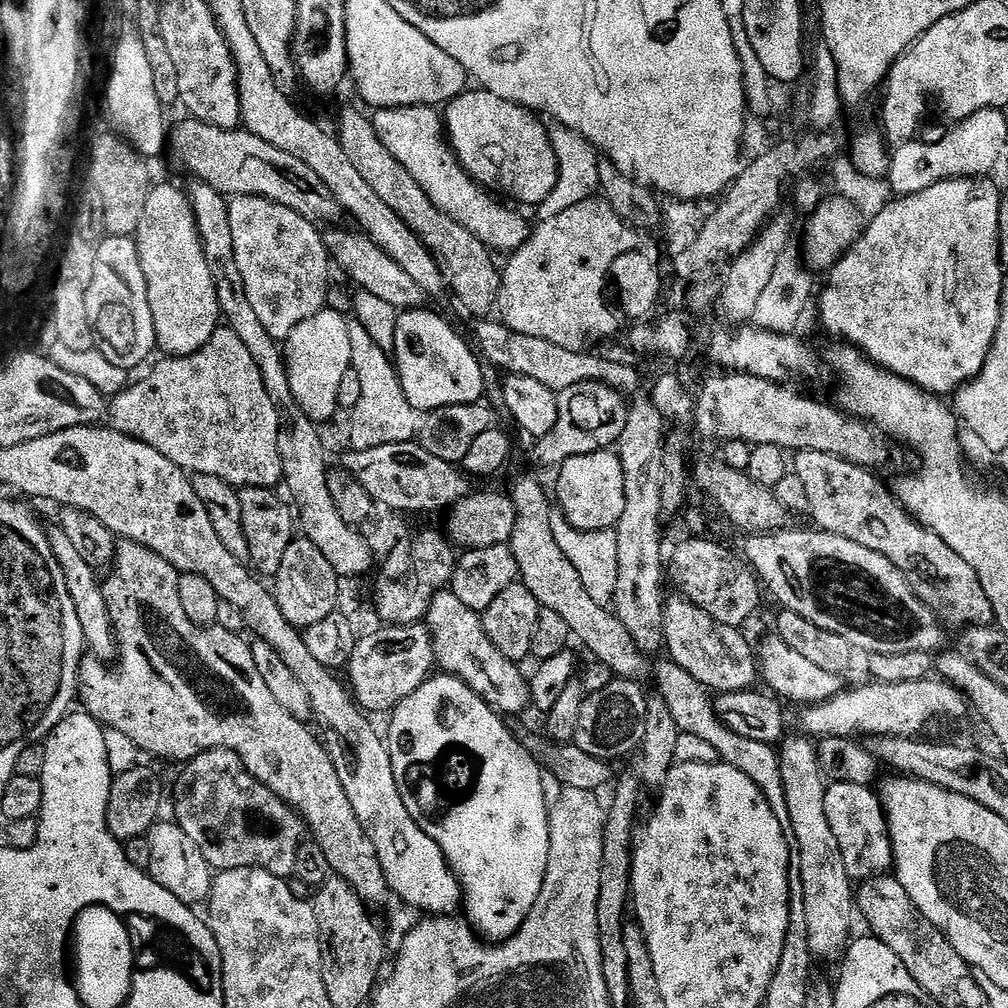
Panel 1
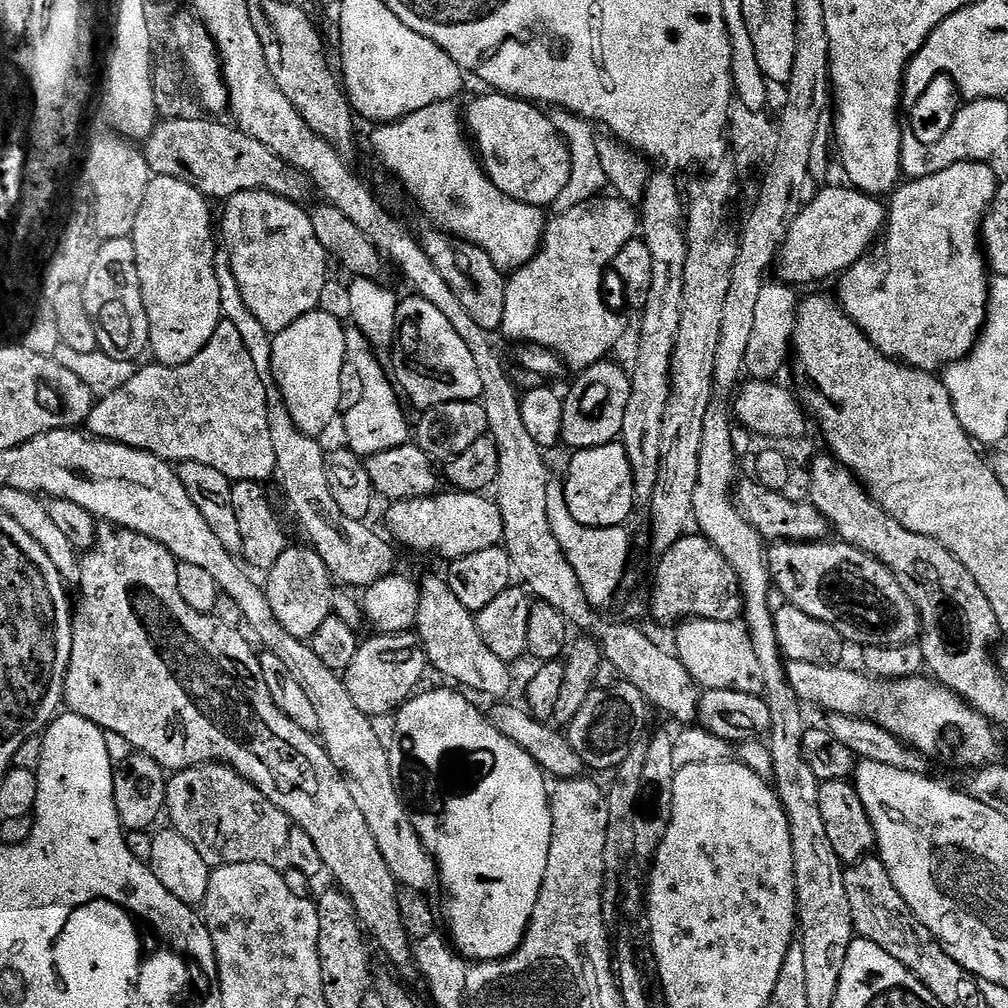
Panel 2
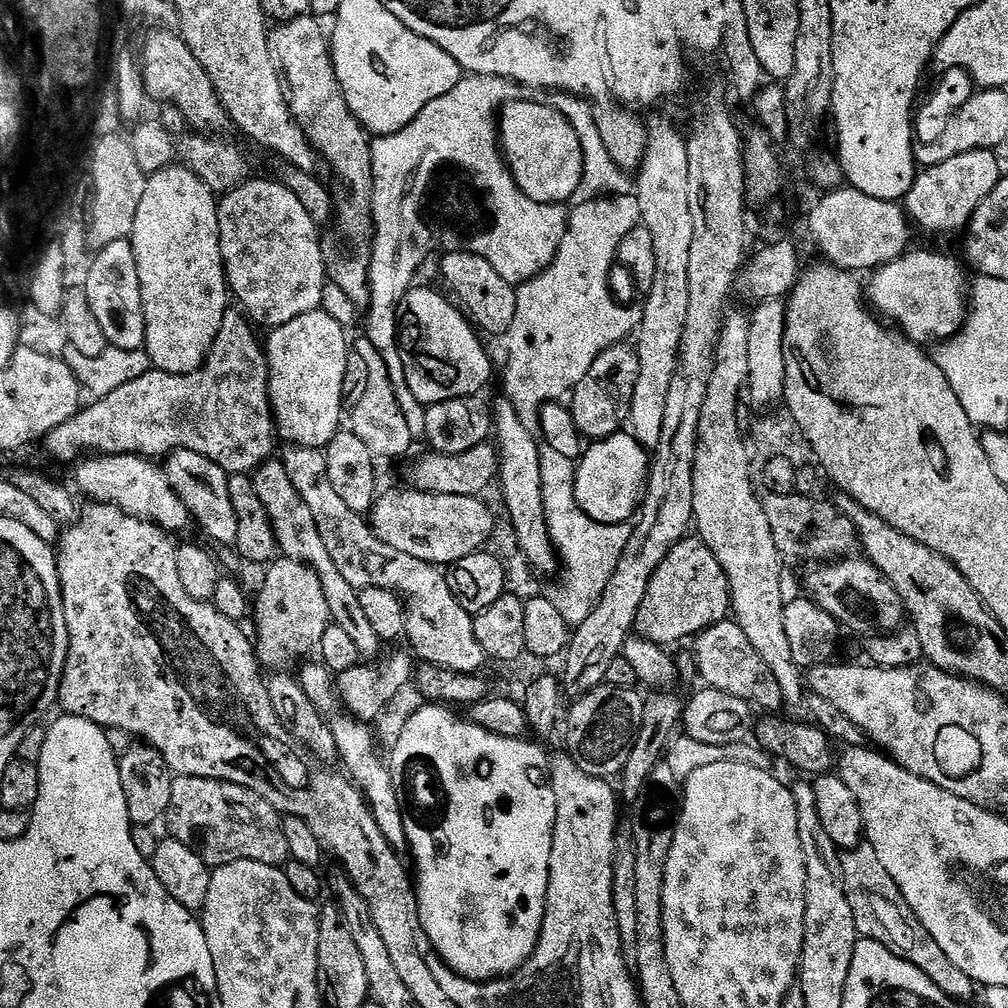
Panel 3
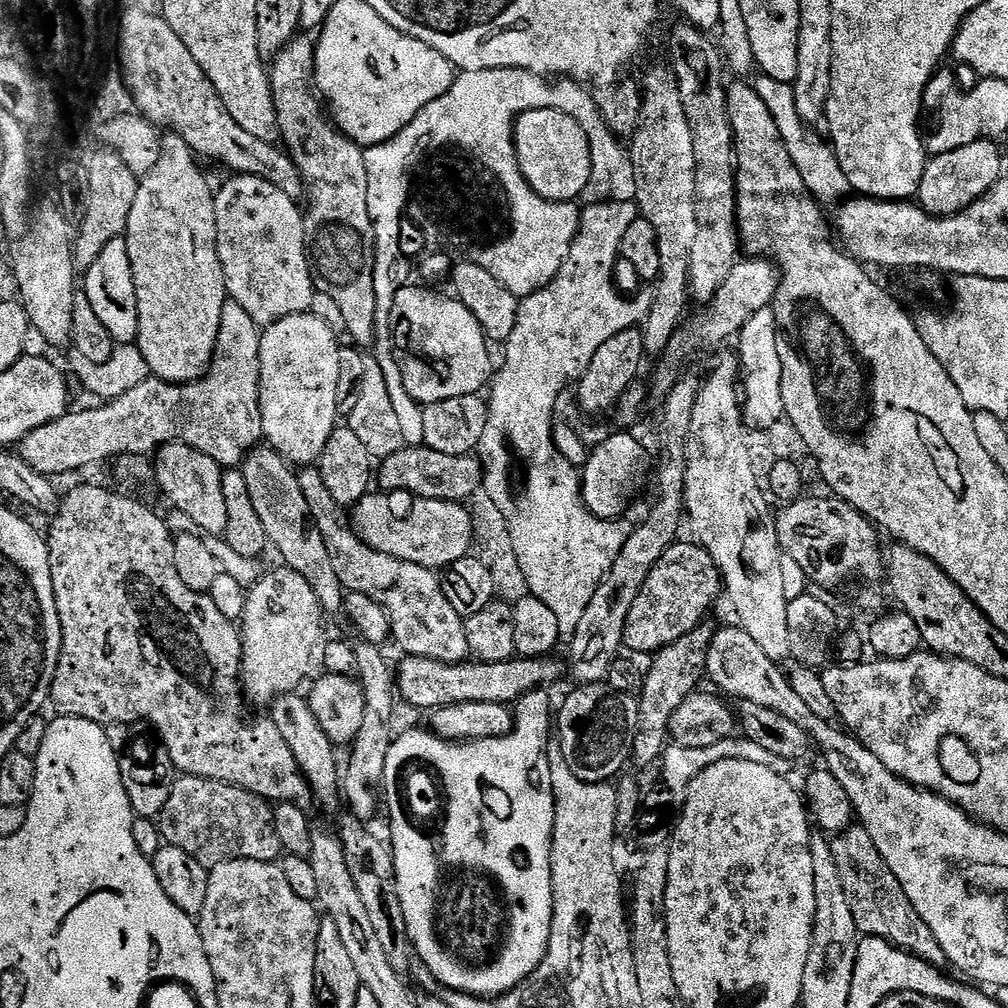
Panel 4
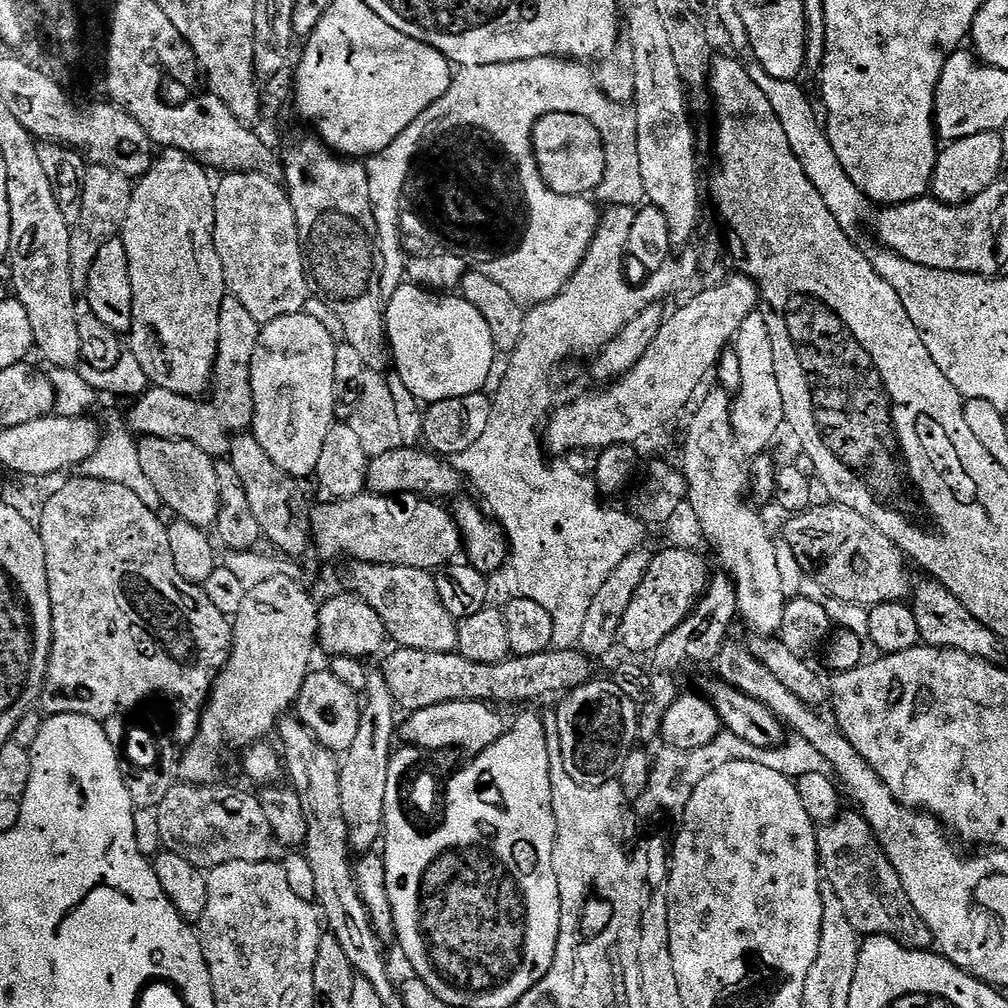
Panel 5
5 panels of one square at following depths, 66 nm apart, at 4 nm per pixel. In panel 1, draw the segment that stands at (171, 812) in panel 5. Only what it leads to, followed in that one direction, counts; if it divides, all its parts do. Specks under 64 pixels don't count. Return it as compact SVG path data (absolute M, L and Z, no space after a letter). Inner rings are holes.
M225 748L206 750L181 768L174 820L202 850L202 858L213 870L261 868L275 876L293 875L298 850L306 840L305 822L246 770L238 754Z

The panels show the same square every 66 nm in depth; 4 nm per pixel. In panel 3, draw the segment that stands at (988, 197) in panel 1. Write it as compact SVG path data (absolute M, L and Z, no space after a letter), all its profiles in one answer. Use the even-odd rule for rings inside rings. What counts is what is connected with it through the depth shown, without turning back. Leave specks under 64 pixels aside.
M983 148L946 158L938 166L926 168L916 173L916 180L910 186L902 207L911 223L924 232L956 232L967 229L972 215L982 206L982 202L992 193L994 186L1002 178L1000 160L995 151ZM920 248L917 252L909 250L867 277L867 303L885 321L893 320L888 322L916 345L935 345L950 340L964 327L966 319L966 268L961 261L960 264L954 257L939 256L928 248Z

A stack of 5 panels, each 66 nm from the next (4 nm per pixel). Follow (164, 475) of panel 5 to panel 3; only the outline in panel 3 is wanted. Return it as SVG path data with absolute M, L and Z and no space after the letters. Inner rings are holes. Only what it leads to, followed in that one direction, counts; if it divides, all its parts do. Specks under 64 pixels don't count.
M185 448L168 453L163 470L170 486L186 506L189 517L195 523L196 520L200 523L201 530L216 544L235 545L238 538L238 520L234 518L234 506L230 503L228 493L229 473L210 462L210 458L202 458L202 454L194 454L194 450Z

